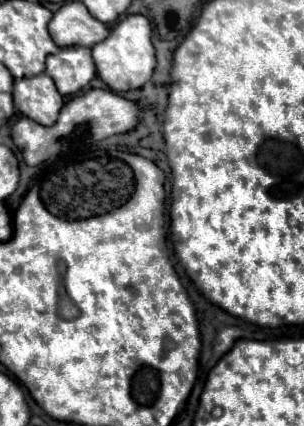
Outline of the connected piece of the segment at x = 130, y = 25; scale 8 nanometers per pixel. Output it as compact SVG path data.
M127 15L117 25L111 27L111 33L105 41L93 47L93 61L97 67L97 75L103 83L107 83L113 91L123 93L131 89L143 87L155 69L155 49L151 43L151 23L143 15Z

